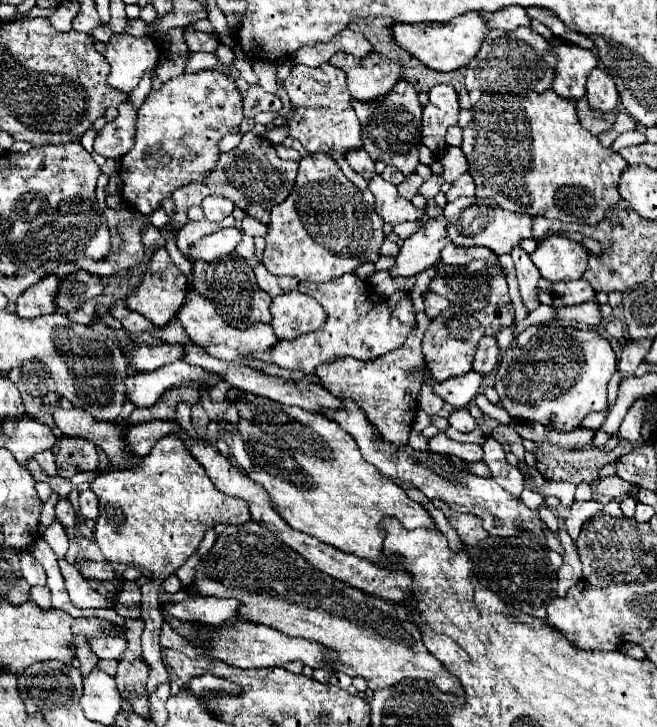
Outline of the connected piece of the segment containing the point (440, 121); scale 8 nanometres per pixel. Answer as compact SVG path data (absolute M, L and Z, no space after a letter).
M435 85L429 89L429 101L423 109L423 145L427 145L433 155L445 151L445 131L457 125L457 115L459 103L453 87Z

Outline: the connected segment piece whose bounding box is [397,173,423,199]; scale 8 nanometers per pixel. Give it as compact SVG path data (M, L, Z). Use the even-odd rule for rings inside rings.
M413 173L413 175L405 177L405 179L403 179L403 183L401 183L397 189L399 189L399 193L401 193L405 199L411 199L411 197L419 191L421 183L423 183L423 179L421 179L417 173Z

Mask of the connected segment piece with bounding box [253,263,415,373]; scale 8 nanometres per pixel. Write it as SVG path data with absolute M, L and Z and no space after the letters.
M259 263L255 267L255 277L259 287L269 297L277 297L289 291L301 291L317 299L327 313L327 321L321 329L309 335L301 335L293 341L279 339L273 349L267 349L265 353L257 353L257 357L253 357L267 365L297 369L303 373L315 373L319 365L327 365L345 357L353 357L359 361L373 361L377 357L383 357L385 353L391 353L393 349L401 349L401 345L405 343L405 337L415 327L415 309L413 309L411 297L401 297L395 307L389 307L387 299L375 293L369 281L359 279L355 271L343 277L335 277L333 281L327 281L327 283L305 283L297 277L273 275L265 269L263 263Z

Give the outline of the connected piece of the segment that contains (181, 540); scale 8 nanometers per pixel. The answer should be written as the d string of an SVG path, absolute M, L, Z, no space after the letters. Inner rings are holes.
M177 437L157 441L135 469L101 473L91 483L91 491L99 499L95 537L105 559L145 567L159 581L175 573L195 553L207 527L225 521L241 525L251 519L245 501L225 497Z

